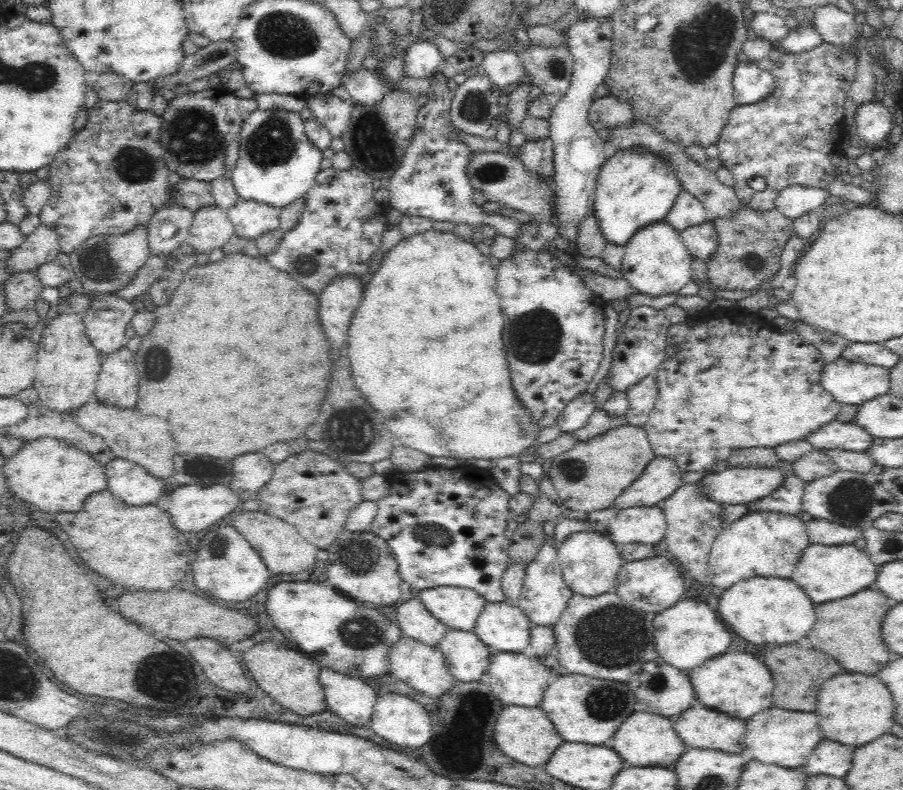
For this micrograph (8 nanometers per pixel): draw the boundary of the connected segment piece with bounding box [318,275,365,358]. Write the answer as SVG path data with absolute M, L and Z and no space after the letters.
M344 275L335 278L320 294L318 318L332 348L330 358L336 358L348 340L348 328L364 290L358 277Z

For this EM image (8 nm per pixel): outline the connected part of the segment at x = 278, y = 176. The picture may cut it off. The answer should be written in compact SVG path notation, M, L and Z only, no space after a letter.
M256 109L240 126L237 135L239 156L230 177L238 198L256 201L277 209L303 199L322 170L323 153L305 131L305 120L297 111Z

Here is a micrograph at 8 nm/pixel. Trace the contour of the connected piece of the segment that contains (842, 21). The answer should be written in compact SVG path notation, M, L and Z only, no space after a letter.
M835 4L813 8L813 12L814 26L823 42L855 50L856 38L861 31L854 15Z

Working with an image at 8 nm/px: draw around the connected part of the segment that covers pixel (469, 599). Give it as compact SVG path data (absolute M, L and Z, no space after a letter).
M456 587L428 588L418 599L430 614L448 630L471 632L478 614L486 606L486 599L476 591Z

